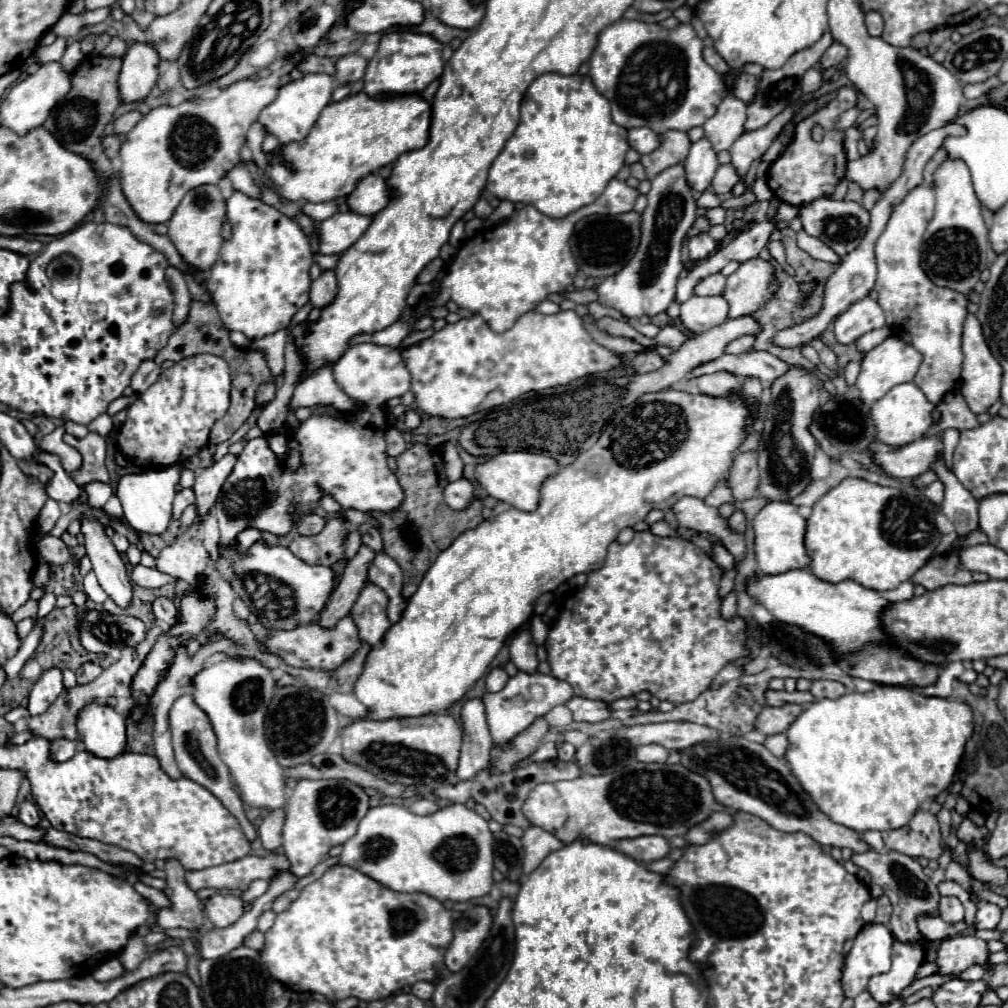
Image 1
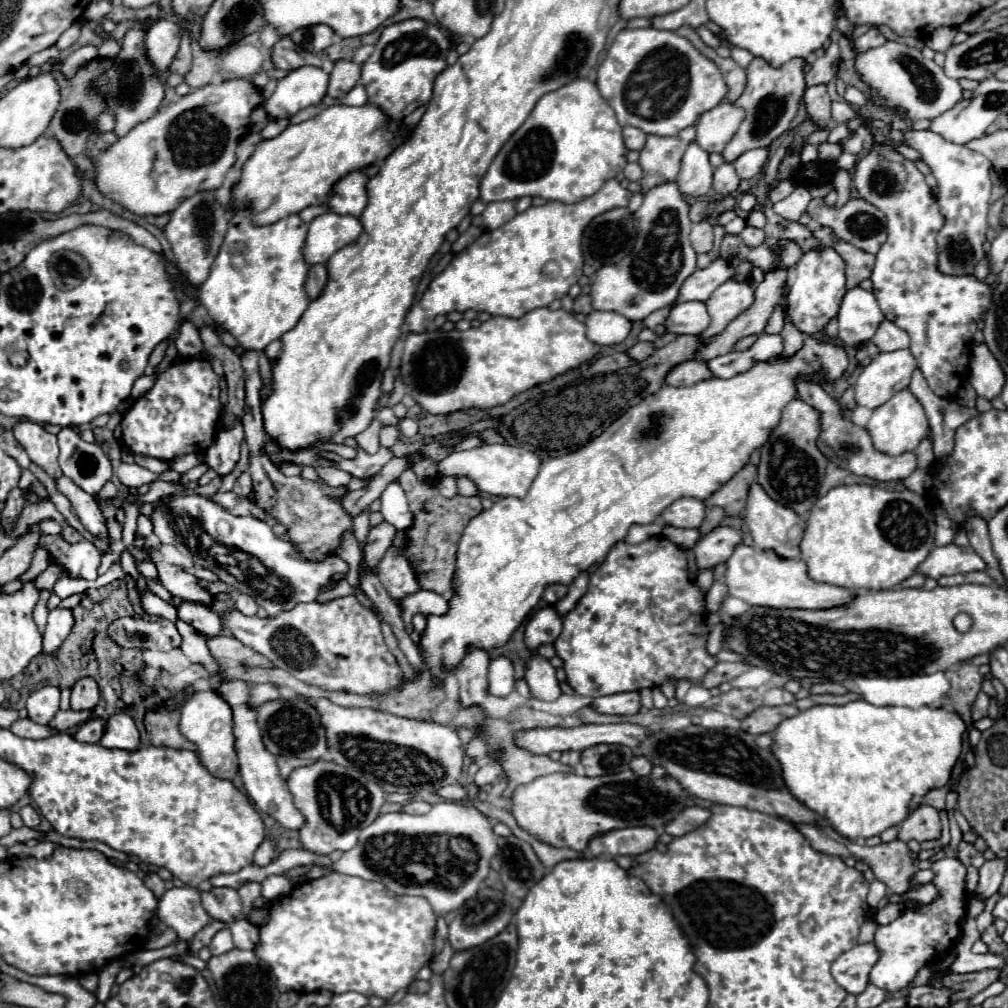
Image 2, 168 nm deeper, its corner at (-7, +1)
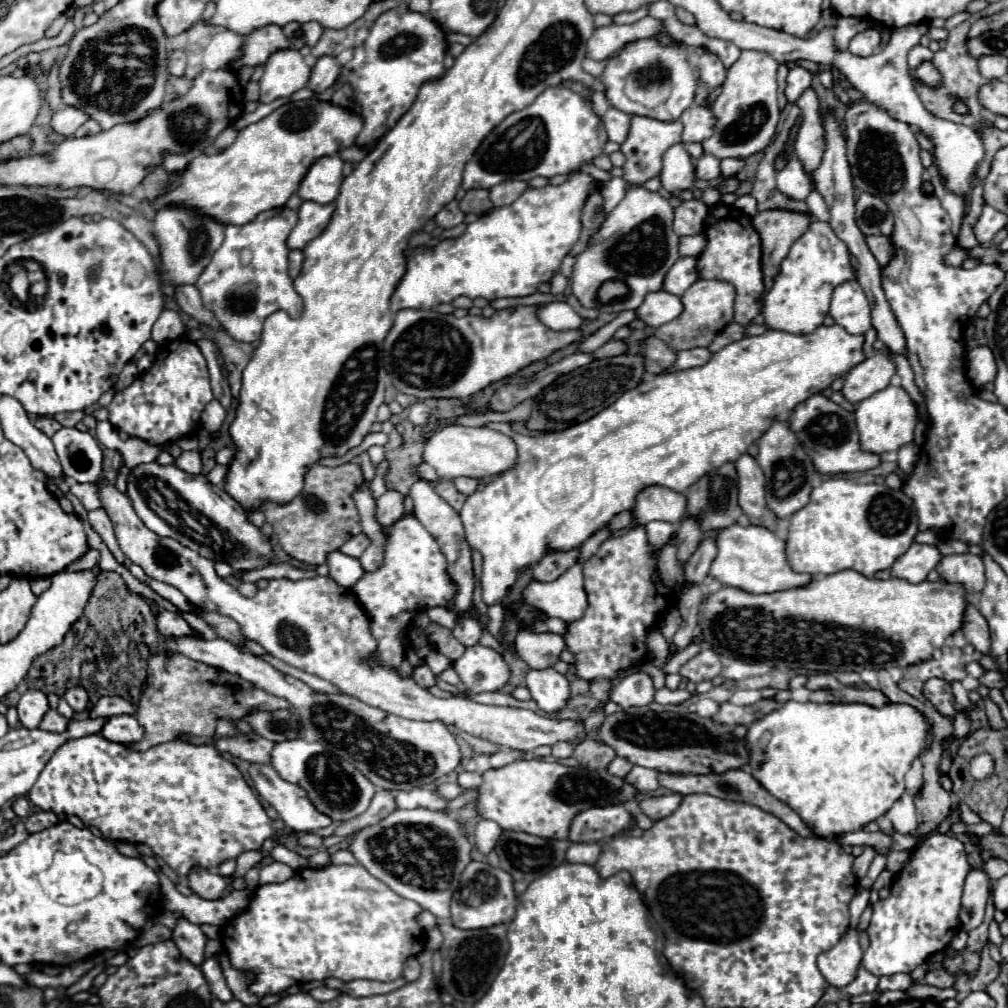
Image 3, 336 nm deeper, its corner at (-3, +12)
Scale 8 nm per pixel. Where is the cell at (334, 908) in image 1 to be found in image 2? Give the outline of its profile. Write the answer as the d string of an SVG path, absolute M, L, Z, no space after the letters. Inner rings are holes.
M328 873L320 879L304 881L294 887L294 893L270 903L270 919L260 925L260 939L254 953L260 961L266 961L278 983L278 991L332 991L346 993L356 991L362 995L376 995L382 999L394 997L400 989L406 989L416 973L426 967L434 957L436 915L426 899L392 895L382 883L366 881L344 873Z

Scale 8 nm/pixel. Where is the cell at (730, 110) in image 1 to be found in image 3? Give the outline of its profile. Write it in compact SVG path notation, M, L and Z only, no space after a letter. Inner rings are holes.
M690 106L682 116L680 122L684 124L682 142L704 142L712 136L716 128L716 116L712 114L712 106Z

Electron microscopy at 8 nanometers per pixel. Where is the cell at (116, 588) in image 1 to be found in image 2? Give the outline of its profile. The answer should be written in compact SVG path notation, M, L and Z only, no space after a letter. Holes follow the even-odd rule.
M60 475L58 479L54 479L54 483L56 483L56 489L70 499L70 503L76 509L76 515L80 517L86 531L92 535L98 535L100 539L108 539L106 521L94 501L94 497L88 495L86 491L82 491L80 487L76 487L76 483L72 483L66 475Z

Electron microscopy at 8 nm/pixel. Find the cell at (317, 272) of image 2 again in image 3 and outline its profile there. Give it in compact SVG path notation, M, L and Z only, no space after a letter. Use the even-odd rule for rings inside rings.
M292 250L292 252L290 252L290 256L288 256L288 260L290 260L290 268L288 268L288 274L290 274L290 278L296 278L296 276L300 274L300 270L302 270L304 252L302 252L302 250Z

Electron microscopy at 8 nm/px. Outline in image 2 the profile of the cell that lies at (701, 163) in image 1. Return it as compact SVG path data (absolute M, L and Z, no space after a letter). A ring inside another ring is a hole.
M690 143L682 157L676 185L684 195L702 197L712 187L712 173L714 173L714 167L708 161L708 153L700 151L696 143Z

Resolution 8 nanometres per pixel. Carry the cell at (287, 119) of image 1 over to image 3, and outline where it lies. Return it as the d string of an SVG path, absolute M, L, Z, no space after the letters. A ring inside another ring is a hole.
M298 50L274 52L264 64L264 76L260 78L260 102L272 102L282 96L306 88L312 68L304 62Z

